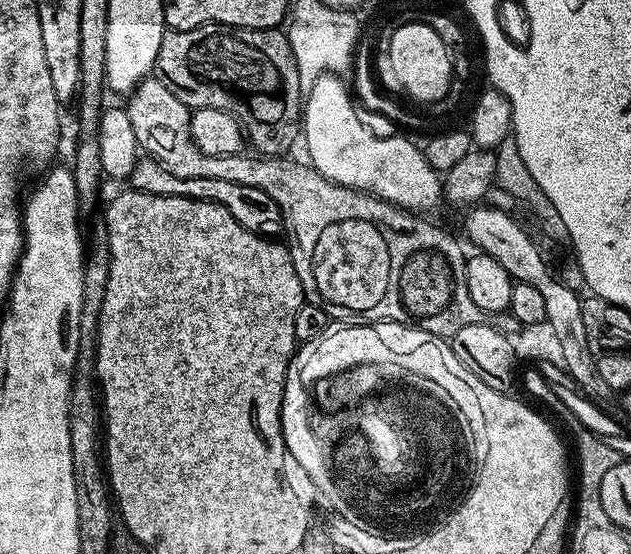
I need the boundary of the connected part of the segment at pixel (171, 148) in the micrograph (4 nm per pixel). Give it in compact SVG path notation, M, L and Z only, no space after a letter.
M156 76L141 79L140 84L134 88L133 93L128 95L127 109L131 116L131 128L135 128L135 140L138 147L148 157L154 158L159 164L163 164L163 168L167 168L167 172L171 172L171 176L179 176L187 180L199 180L200 178L206 178L207 180L231 180L231 184L243 184L247 188L259 188L259 192L267 192L267 196L271 196L271 200L275 200L275 204L279 204L283 234L284 237L289 237L287 239L289 255L295 264L295 272L301 281L301 293L304 301L323 308L323 312L327 312L330 320L336 320L341 324L404 322L421 327L433 336L452 336L455 332L459 332L459 328L463 328L467 324L475 324L482 317L481 310L475 308L475 300L471 300L471 292L467 292L467 276L465 275L467 254L461 251L460 244L443 227L436 226L433 222L428 222L425 219L428 217L418 216L416 213L402 210L401 207L393 205L392 202L384 202L381 198L375 197L374 194L365 194L362 190L352 190L346 186L335 184L331 180L324 178L313 165L305 160L296 162L295 159L289 158L290 156L252 156L253 158L248 158L248 153L245 152L235 156L219 156L218 158L207 156L198 148L191 136L191 124L189 123L190 107L185 106L183 100L179 100L179 96L171 93L167 89L167 84L160 82Z

